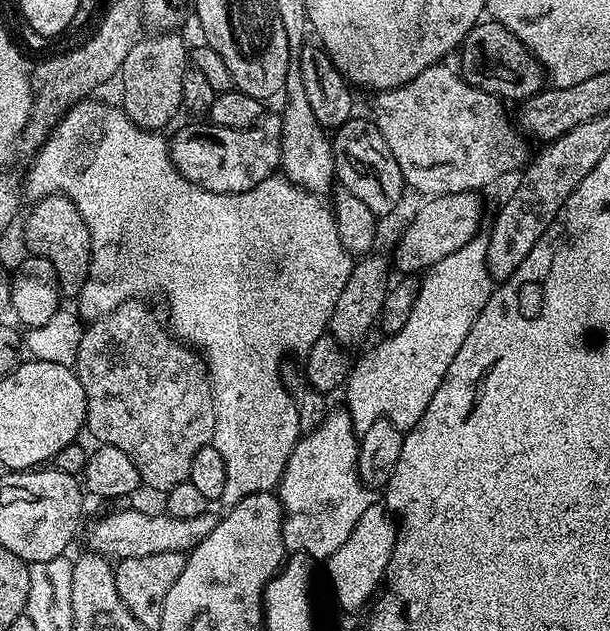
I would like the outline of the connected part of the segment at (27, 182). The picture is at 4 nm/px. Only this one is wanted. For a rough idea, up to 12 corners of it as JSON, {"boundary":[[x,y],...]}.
{"boundary":[[73,103],[23,190],[89,229],[82,319],[162,294],[209,369],[222,507],[303,431],[281,357],[354,259],[284,176],[238,194]]}

